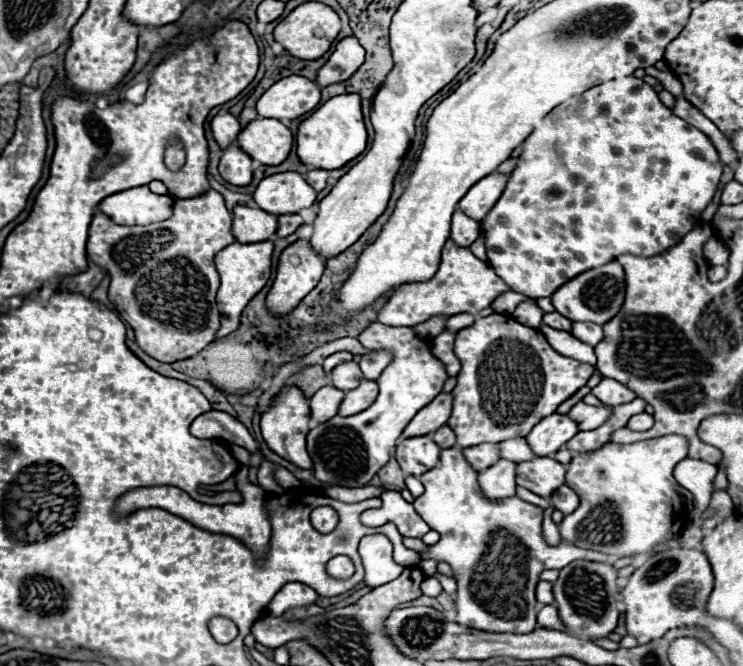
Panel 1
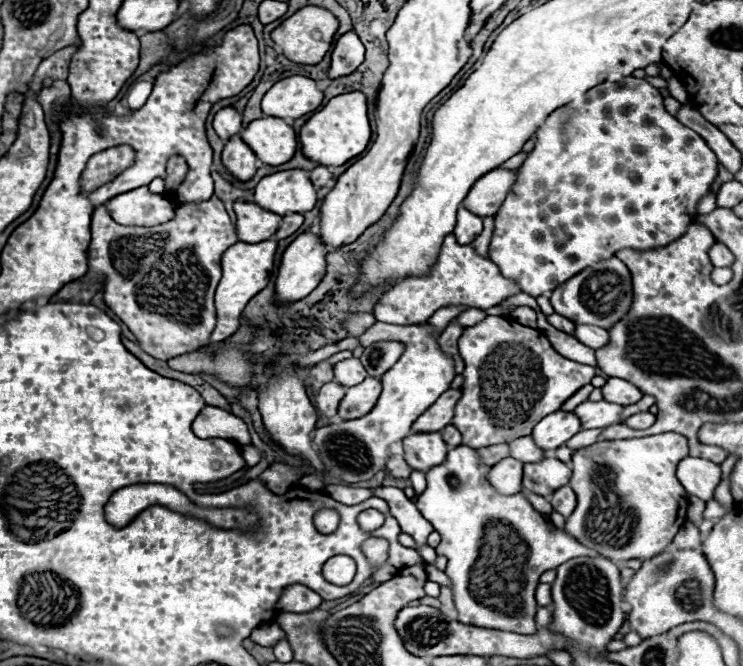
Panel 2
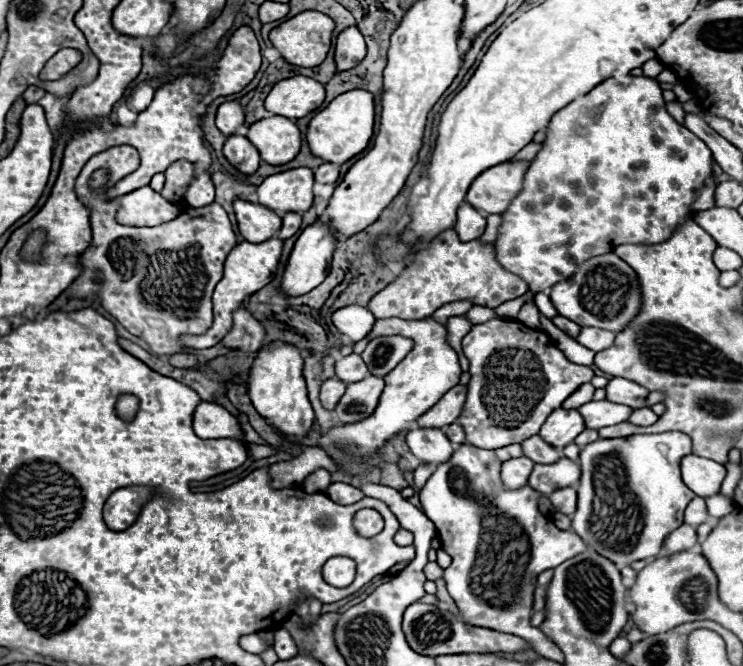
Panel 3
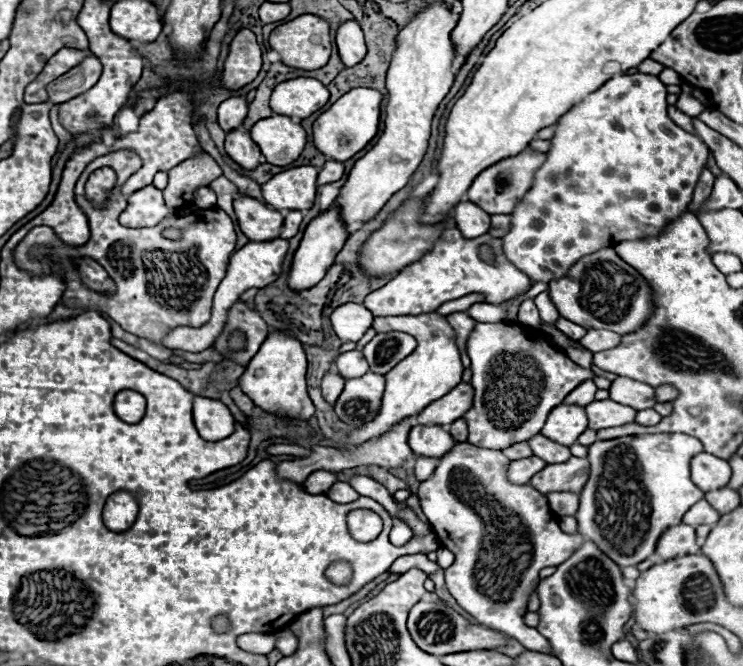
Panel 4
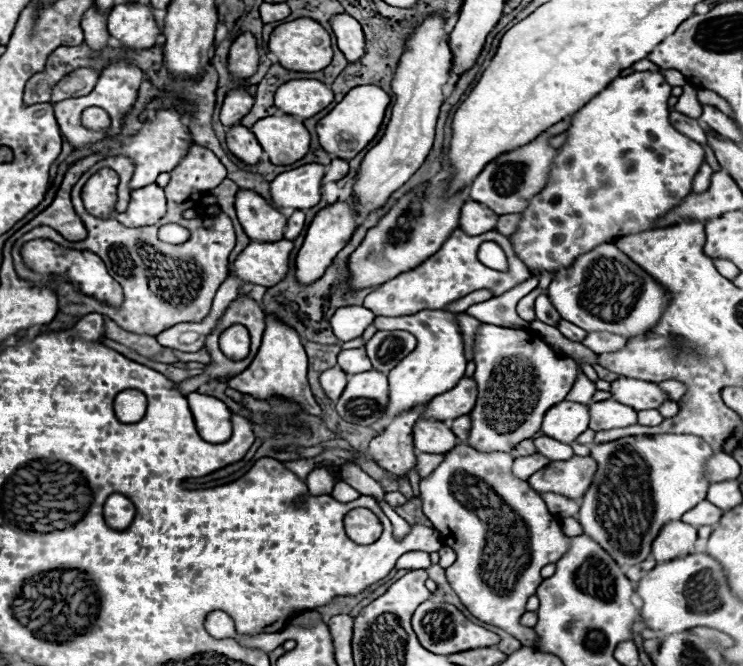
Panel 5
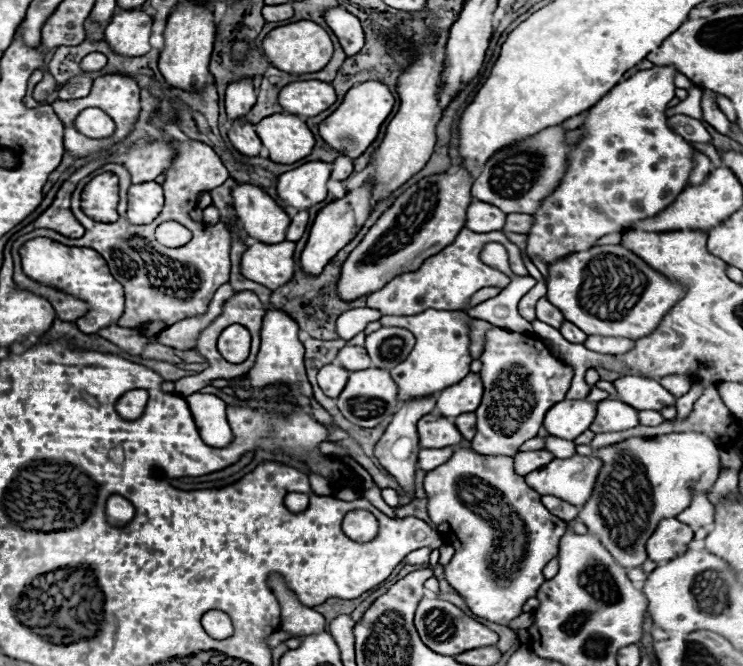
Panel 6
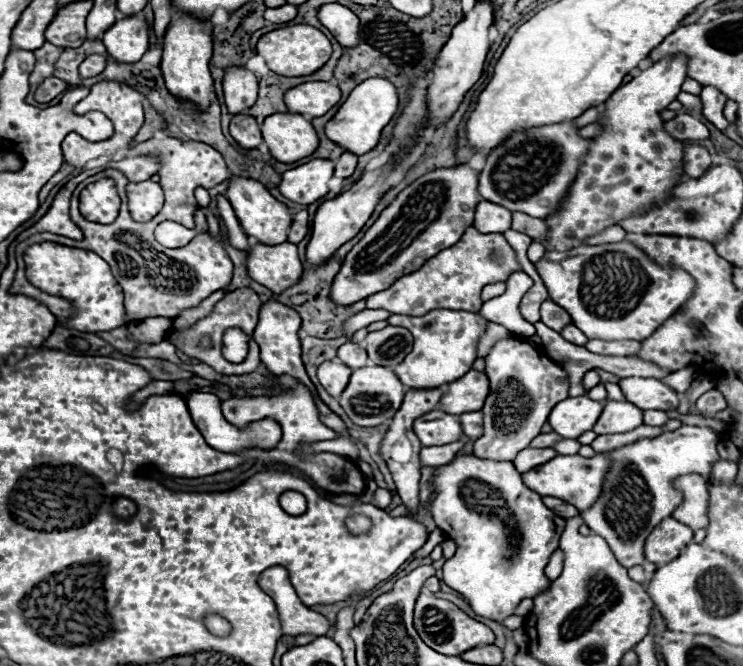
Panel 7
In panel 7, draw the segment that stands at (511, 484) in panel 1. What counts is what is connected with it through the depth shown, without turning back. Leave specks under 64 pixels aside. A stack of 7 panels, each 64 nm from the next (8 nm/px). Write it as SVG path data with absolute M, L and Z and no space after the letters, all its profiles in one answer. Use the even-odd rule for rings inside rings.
M526 448L526 450L522 450L514 458L514 466L516 466L518 472L528 472L528 470L540 466L540 464L550 462L552 458L556 458L554 448L542 448L542 450L538 450L538 448Z

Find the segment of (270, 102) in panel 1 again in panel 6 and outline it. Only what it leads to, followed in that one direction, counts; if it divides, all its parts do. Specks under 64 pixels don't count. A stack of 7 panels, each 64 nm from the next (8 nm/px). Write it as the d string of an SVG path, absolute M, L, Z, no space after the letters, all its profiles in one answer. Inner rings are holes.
M322 80L292 82L280 92L280 104L288 114L296 114L302 120L314 118L328 110L336 102L336 90Z

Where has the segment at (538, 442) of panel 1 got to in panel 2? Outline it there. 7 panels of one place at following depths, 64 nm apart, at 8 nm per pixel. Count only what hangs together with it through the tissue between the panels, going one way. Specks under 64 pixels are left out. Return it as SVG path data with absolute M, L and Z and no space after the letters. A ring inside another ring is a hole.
M556 410L554 414L548 414L534 426L532 436L540 448L554 452L578 432L580 432L578 416L574 412Z

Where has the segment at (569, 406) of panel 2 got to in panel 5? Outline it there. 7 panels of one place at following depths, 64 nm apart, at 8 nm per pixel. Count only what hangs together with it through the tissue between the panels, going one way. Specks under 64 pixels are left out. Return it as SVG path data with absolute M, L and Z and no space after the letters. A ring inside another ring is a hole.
M578 374L576 382L574 382L572 390L570 390L570 394L566 396L566 400L588 404L590 398L592 398L592 394L594 394L594 382L590 382L584 374Z

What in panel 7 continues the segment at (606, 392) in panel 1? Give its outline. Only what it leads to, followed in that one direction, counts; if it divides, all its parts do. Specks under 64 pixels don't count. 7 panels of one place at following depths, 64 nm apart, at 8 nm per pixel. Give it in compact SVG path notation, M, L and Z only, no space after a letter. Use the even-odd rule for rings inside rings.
M622 378L620 388L628 402L642 410L678 410L680 394L656 378Z

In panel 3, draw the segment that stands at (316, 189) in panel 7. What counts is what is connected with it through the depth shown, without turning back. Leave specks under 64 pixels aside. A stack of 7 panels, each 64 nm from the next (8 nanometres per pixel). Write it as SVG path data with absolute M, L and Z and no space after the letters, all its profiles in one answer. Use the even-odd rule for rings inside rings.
M292 168L280 174L268 176L258 186L258 202L278 214L284 212L306 212L312 206L312 168Z

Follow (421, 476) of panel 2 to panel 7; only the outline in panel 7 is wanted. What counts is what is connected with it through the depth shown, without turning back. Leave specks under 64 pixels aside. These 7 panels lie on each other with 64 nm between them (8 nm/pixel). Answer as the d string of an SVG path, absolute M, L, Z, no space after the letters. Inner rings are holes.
M460 438L458 442L454 444L444 444L444 446L426 446L420 450L420 460L422 460L422 466L444 466L444 464L450 464L458 450L462 450L462 446L468 442L468 438Z

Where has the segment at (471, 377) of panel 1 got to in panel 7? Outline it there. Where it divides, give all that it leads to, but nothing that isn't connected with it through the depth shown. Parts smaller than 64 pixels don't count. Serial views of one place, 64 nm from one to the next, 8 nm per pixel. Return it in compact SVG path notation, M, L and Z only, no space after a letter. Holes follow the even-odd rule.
M526 338L498 340L486 356L490 394L482 408L484 434L474 440L472 454L484 460L514 460L516 454L540 434L554 404L568 398L566 372L552 362L542 348L530 346Z

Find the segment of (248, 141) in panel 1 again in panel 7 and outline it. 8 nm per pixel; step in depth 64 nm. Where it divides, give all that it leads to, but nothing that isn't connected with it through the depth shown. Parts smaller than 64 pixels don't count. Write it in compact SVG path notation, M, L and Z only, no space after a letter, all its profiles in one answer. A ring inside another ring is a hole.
M272 114L260 128L270 154L284 164L310 156L320 142L312 122L300 114Z

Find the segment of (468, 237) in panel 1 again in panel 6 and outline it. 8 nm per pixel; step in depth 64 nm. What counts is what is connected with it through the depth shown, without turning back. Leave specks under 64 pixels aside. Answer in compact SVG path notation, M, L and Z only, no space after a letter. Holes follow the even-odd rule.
M474 200L468 208L468 222L466 228L472 232L496 232L502 230L506 224L506 214L496 206L488 206L486 202Z

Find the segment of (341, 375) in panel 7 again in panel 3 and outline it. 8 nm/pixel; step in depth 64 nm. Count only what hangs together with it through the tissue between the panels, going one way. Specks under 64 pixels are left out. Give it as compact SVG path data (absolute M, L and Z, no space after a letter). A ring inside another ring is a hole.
M328 378L324 380L322 388L320 388L320 400L324 404L326 410L334 410L334 406L338 404L338 398L342 396L342 392L346 390L346 384L338 378Z

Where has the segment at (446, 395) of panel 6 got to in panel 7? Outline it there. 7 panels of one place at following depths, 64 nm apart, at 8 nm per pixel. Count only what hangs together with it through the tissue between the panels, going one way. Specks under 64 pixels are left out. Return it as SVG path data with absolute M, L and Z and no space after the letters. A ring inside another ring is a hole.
M470 370L458 382L452 382L440 400L440 410L448 414L464 414L466 410L482 410L490 392L490 380L486 372Z

